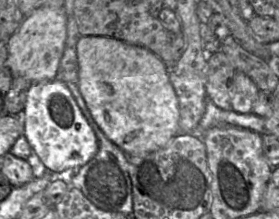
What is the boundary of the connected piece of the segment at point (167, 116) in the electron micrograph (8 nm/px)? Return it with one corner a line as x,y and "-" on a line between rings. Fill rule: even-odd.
81,36
76,45
78,84
91,116
104,135
126,155
141,156
164,147
179,133
179,102
164,62
149,49
105,36

